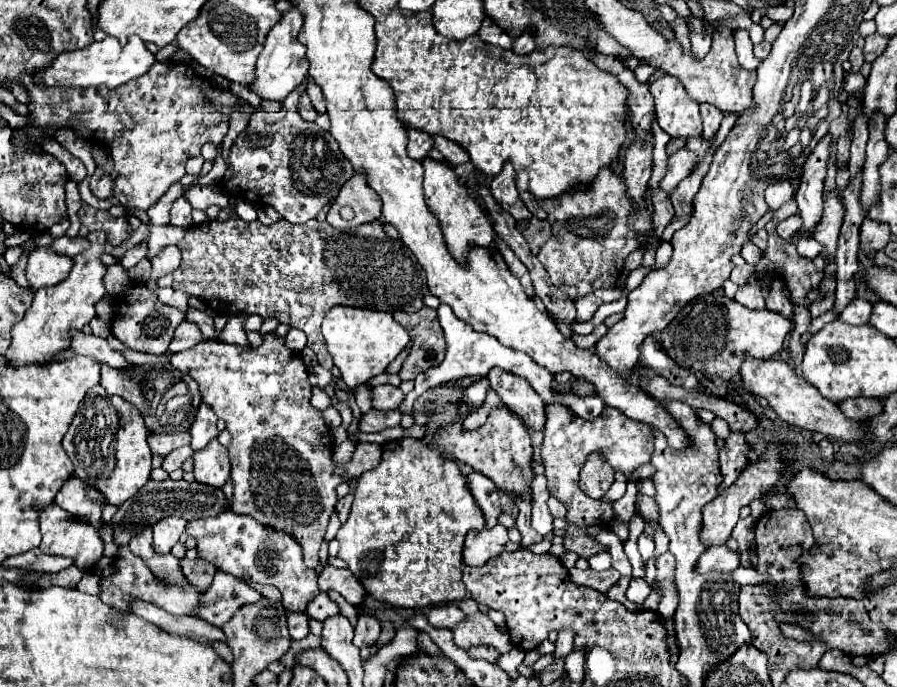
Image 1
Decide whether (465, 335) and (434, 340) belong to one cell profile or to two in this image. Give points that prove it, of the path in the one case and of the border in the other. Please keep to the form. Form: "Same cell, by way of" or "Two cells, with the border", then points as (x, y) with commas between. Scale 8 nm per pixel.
Two cells, with the border (414, 381), (418, 374), (439, 366), (445, 358), (445, 336), (439, 323), (437, 310)

